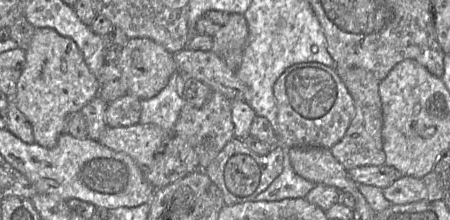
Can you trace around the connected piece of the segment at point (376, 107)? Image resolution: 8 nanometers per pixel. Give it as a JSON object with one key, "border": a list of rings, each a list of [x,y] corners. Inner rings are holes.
{"border":[[[347,65],[334,66],[337,75],[352,96],[355,114],[345,135],[329,150],[346,170],[366,165],[384,165],[385,152],[382,146],[382,103],[379,84],[375,75],[366,69]]]}

